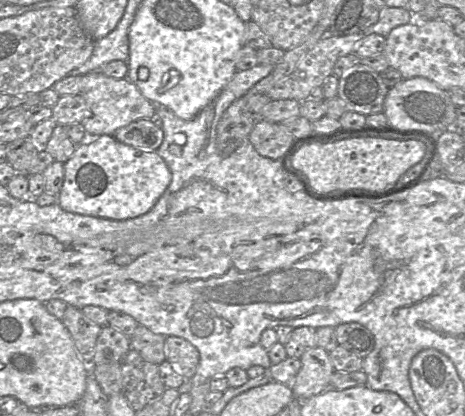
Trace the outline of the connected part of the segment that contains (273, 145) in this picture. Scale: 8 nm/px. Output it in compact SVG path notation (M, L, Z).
M267 120L255 122L248 139L255 150L264 157L279 160L293 136L282 124Z

